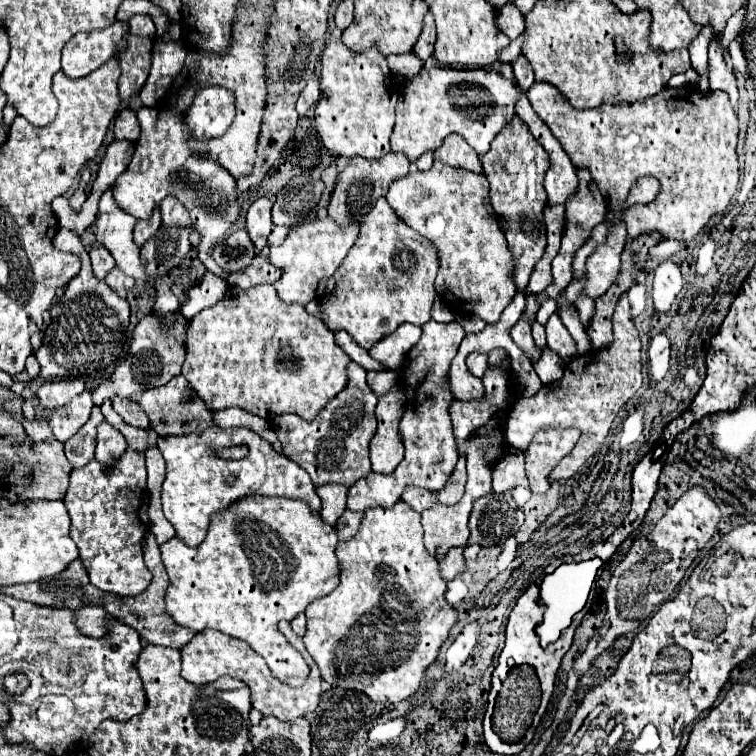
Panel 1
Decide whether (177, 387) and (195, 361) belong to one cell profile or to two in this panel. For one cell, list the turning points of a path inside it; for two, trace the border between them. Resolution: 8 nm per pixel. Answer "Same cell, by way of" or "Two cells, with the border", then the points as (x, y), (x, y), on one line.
Two cells, with the border (181, 375), (184, 376), (184, 378), (186, 378), (188, 384), (191, 386), (191, 389)

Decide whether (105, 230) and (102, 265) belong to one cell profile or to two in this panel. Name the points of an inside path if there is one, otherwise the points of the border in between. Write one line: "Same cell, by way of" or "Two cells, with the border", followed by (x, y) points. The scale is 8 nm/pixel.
Two cells, with the border (97, 244), (105, 246), (108, 249), (108, 252), (112, 254), (115, 260), (115, 267)

